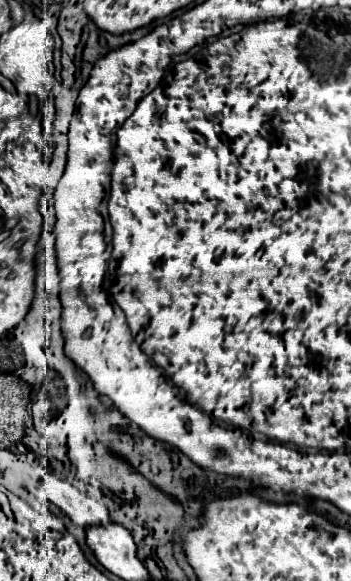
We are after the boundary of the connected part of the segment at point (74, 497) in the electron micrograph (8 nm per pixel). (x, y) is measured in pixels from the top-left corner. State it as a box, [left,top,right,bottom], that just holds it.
[36,479,110,527]

